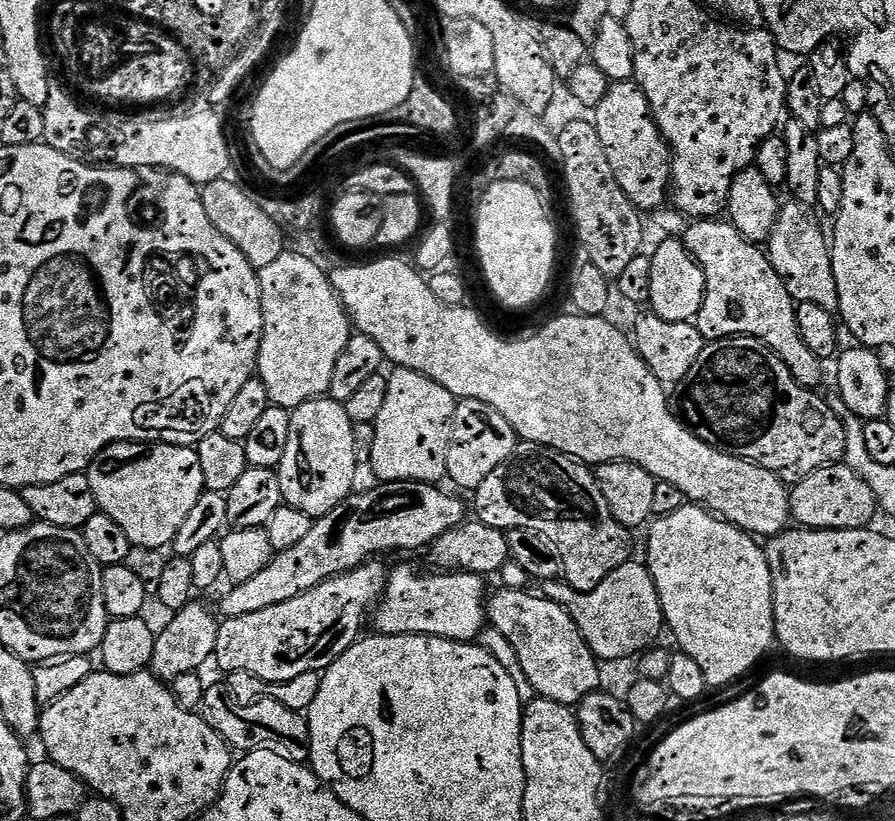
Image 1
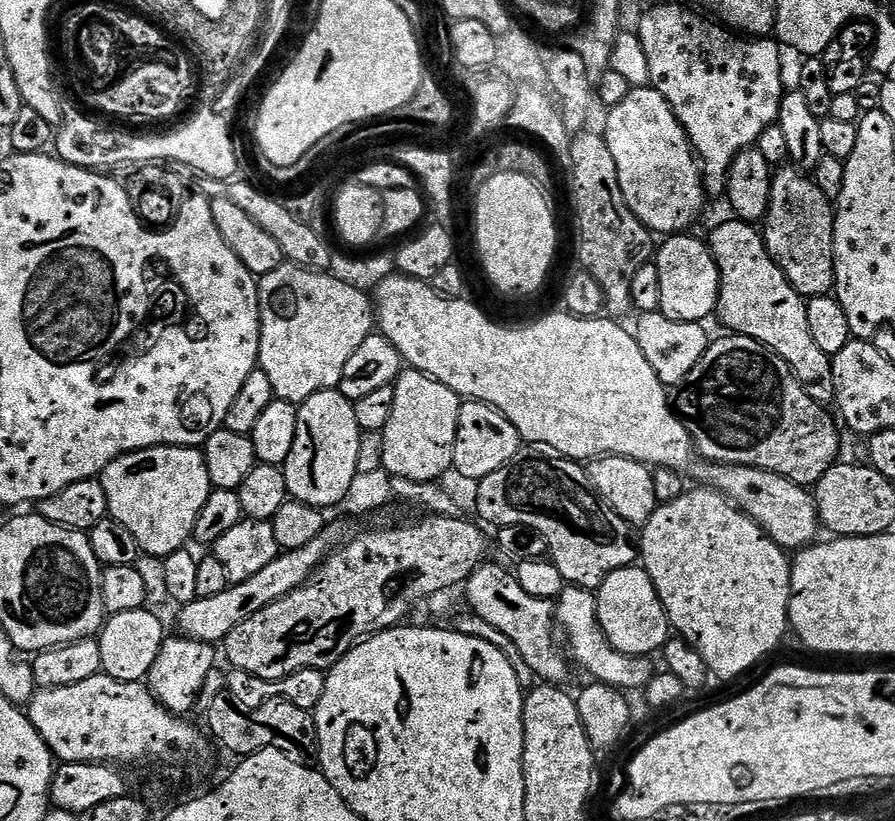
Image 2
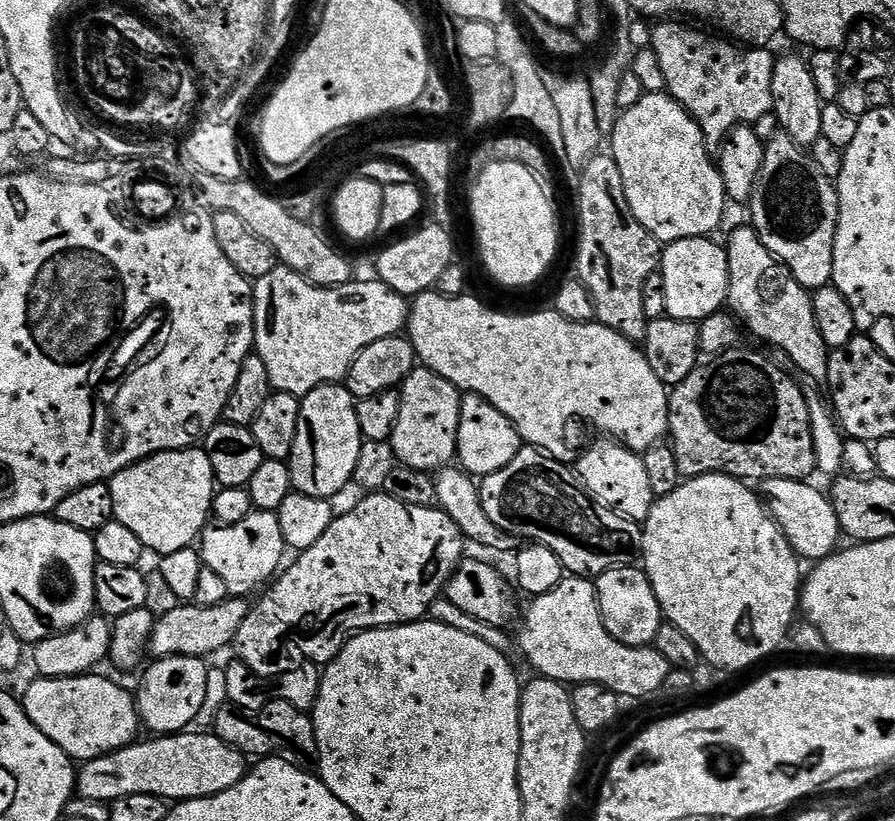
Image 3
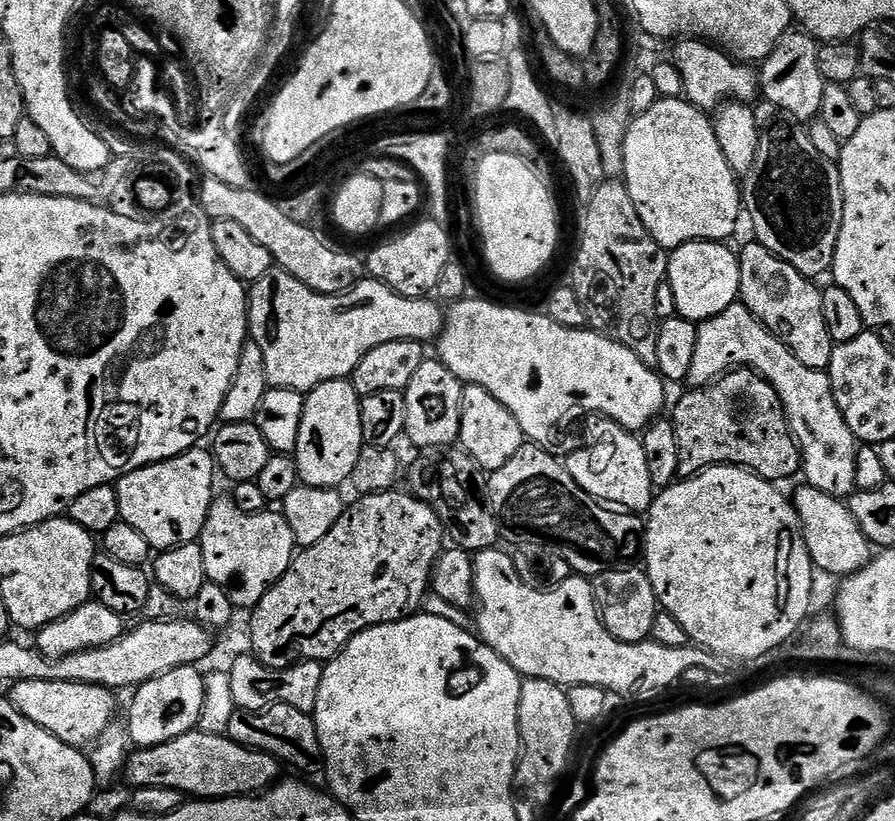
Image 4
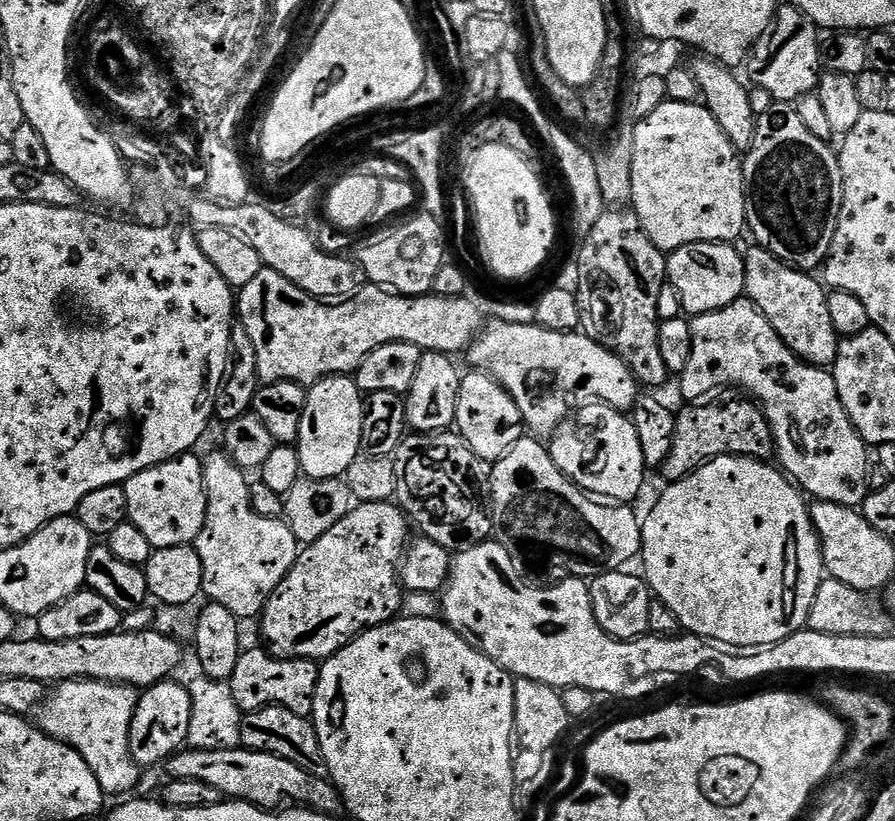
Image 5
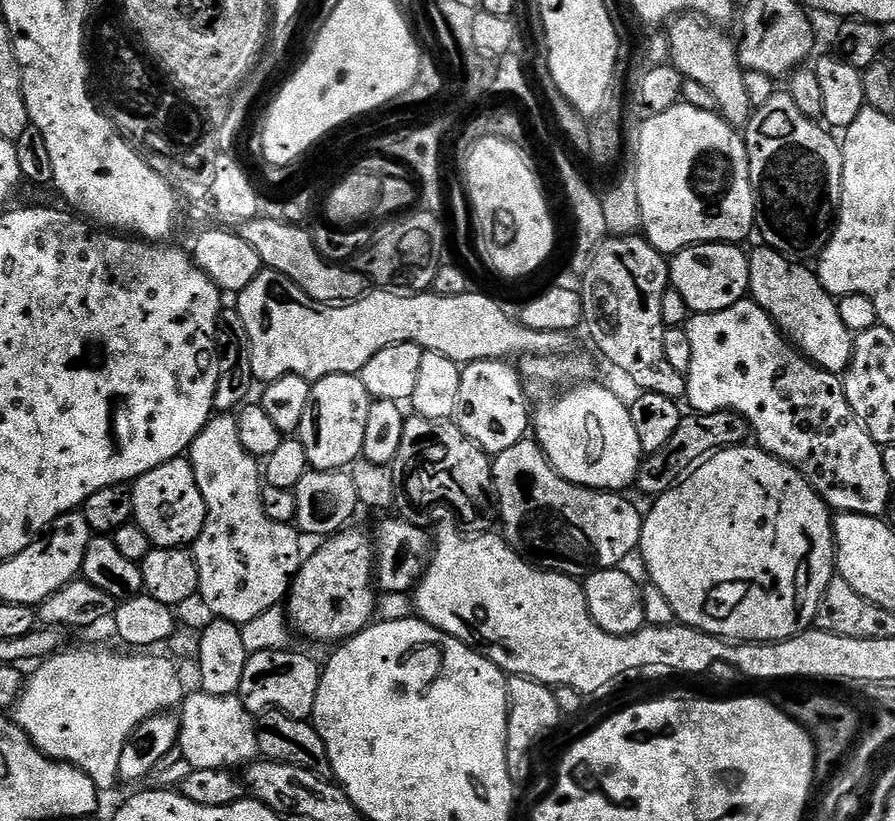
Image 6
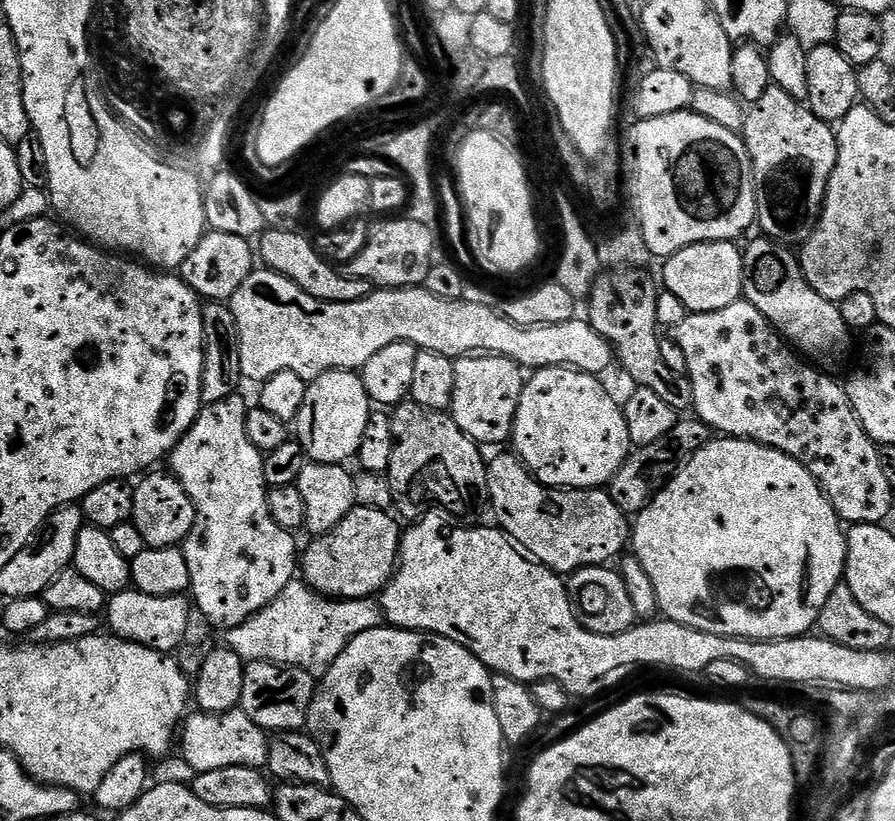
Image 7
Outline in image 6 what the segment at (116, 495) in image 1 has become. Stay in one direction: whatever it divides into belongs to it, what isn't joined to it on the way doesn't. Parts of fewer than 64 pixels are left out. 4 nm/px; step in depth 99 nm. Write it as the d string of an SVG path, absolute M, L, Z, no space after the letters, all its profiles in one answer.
M187 458L171 460L146 474L131 485L132 520L153 546L187 549L195 545L206 522L206 502L198 490L192 462Z

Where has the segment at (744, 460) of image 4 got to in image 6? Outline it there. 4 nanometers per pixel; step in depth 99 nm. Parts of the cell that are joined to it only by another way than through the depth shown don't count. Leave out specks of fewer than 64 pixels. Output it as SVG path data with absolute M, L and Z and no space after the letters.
M734 412L685 415L681 419L678 430L674 430L670 442L666 442L666 446L662 446L662 450L649 452L643 457L634 481L634 488L649 498L658 497L663 492L667 492L669 488L679 484L689 469L697 462L703 461L709 454L718 452L721 448L734 448L743 445L747 441L744 439L749 439L749 436L750 429L747 422Z

